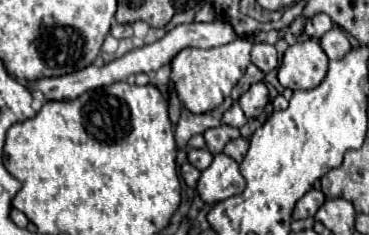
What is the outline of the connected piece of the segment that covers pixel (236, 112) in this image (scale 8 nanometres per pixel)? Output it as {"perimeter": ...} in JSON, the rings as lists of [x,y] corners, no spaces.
{"perimeter":[[[233,103],[233,107],[231,107],[231,109],[227,109],[227,111],[223,113],[221,123],[231,125],[231,127],[243,127],[243,125],[247,123],[247,117],[243,115],[243,111],[241,111],[239,103]]]}

